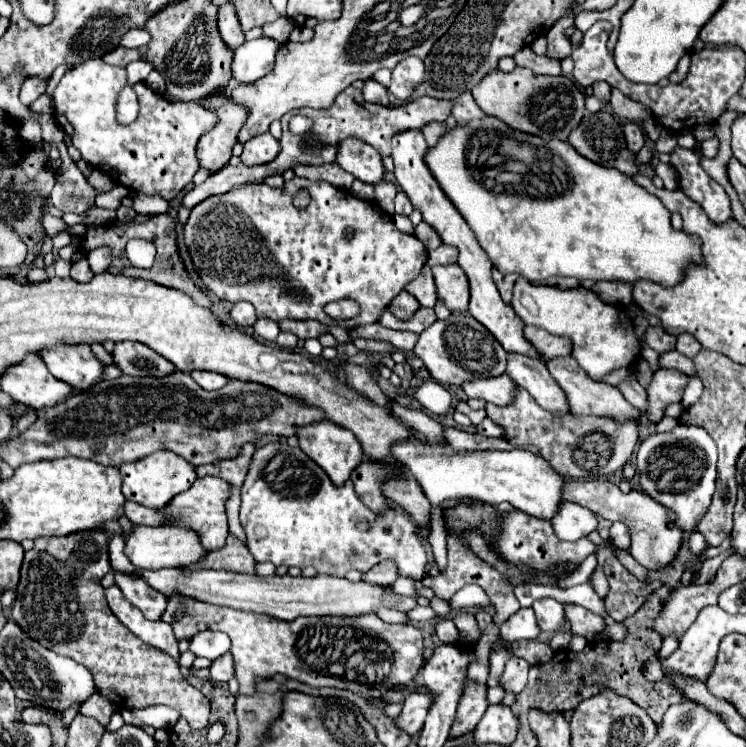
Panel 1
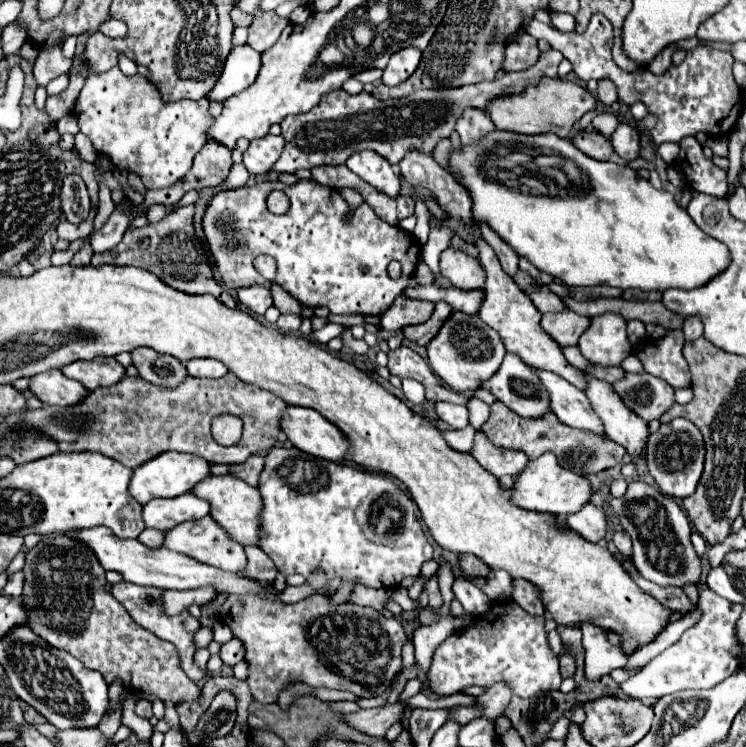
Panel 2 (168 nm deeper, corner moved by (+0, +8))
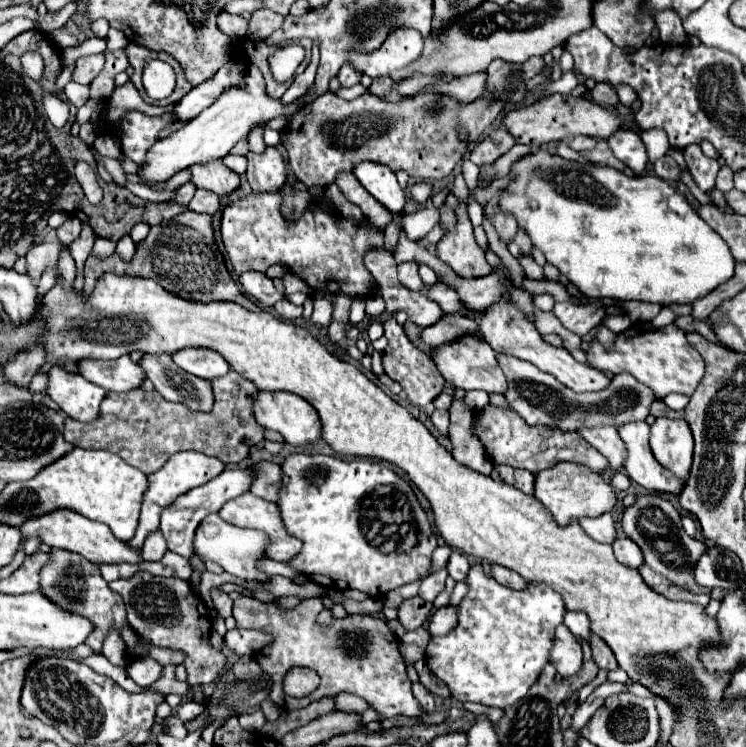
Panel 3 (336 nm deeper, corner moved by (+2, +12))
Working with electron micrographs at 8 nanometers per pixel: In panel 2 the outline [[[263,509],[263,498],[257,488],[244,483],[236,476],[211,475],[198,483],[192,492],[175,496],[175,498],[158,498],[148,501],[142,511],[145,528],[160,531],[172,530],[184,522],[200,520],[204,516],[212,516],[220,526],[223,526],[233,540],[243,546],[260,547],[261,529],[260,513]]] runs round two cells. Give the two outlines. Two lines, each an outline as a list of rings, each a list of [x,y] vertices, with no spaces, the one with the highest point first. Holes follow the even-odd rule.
[[[211,475],[198,483],[191,494],[208,500],[211,504],[209,516],[212,516],[220,526],[223,526],[233,540],[237,540],[243,546],[260,547],[261,529],[260,529],[260,513],[263,509],[263,498],[257,488],[244,483],[244,480],[236,476],[218,476]]]
[[[189,493],[175,498],[150,500],[141,511],[145,528],[165,532],[184,522],[200,520],[209,515],[211,504],[208,500]]]

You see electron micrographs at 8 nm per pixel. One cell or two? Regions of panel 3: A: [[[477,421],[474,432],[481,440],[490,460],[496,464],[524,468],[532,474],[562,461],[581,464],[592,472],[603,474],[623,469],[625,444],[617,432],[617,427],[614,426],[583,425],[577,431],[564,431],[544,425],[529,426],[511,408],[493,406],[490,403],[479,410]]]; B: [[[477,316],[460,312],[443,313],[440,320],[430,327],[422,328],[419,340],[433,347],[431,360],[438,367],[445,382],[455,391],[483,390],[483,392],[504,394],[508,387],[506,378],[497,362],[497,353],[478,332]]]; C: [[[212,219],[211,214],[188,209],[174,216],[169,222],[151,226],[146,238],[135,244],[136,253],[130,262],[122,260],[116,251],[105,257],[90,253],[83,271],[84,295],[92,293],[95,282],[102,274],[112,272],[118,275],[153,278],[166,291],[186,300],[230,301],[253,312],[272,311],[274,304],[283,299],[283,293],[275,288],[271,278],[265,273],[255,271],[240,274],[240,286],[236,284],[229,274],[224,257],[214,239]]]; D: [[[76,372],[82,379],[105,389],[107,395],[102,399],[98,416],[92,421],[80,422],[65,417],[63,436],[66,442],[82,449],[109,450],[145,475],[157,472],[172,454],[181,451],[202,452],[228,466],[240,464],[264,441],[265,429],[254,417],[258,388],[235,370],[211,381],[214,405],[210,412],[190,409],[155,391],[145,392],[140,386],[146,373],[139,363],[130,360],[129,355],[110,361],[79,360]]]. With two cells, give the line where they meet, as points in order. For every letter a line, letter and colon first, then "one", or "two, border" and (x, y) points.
A: two, border (577, 431), (583, 439), (593, 445), (606, 458), (608, 471)
B: two, border (477, 332), (464, 332), (452, 340), (439, 343), (433, 347)
C: two, border (240, 286), (250, 297), (262, 309)
D: two, border (139, 387), (133, 387), (128, 391), (109, 391), (107, 393)

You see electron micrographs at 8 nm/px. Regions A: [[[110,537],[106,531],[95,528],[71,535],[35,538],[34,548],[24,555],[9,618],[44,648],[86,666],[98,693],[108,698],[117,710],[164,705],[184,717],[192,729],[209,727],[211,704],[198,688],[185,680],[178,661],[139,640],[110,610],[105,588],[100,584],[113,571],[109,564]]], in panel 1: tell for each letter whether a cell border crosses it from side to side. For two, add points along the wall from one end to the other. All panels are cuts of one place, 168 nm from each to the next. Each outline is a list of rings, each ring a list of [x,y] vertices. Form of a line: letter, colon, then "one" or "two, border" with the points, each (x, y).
A: one

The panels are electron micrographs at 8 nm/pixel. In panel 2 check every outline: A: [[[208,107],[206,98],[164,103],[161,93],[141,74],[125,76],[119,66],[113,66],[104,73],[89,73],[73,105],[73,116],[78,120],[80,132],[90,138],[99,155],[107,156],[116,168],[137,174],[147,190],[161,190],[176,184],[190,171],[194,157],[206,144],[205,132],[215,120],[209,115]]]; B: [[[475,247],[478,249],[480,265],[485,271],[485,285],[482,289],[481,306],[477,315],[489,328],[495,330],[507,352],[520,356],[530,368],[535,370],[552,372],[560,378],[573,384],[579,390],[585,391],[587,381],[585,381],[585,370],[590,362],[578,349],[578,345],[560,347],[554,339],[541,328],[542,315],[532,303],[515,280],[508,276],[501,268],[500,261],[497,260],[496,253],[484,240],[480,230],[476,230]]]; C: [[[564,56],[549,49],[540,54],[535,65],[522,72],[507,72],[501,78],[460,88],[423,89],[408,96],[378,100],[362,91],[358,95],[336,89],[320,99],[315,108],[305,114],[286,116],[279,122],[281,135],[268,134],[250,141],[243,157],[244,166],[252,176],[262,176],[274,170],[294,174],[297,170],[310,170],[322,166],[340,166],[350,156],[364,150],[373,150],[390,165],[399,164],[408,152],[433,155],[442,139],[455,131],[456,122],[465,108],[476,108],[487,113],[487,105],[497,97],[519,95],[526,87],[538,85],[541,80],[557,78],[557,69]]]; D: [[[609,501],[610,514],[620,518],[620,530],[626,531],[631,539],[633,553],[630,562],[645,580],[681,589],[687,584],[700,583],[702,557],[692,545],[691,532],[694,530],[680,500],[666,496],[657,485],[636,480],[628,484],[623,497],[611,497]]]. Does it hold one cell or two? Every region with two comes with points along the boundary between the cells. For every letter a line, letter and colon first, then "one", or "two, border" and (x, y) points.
A: one
B: two, border (561, 347), (563, 356), (574, 366), (584, 371)
C: two, border (281, 134), (284, 142), (283, 148), (279, 158), (272, 165), (273, 169)
D: one

